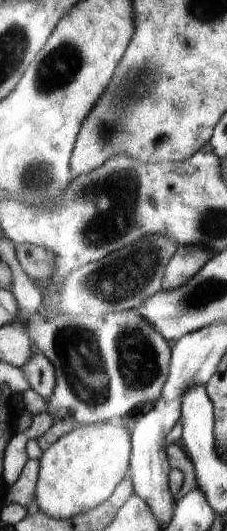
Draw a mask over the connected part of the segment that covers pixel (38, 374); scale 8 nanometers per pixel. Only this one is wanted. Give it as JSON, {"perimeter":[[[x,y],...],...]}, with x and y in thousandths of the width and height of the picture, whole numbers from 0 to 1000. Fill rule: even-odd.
{"perimeter":[[[154,663],[101,689],[101,701],[128,718],[132,731],[172,746],[211,753],[247,734],[238,689],[181,663]]]}

